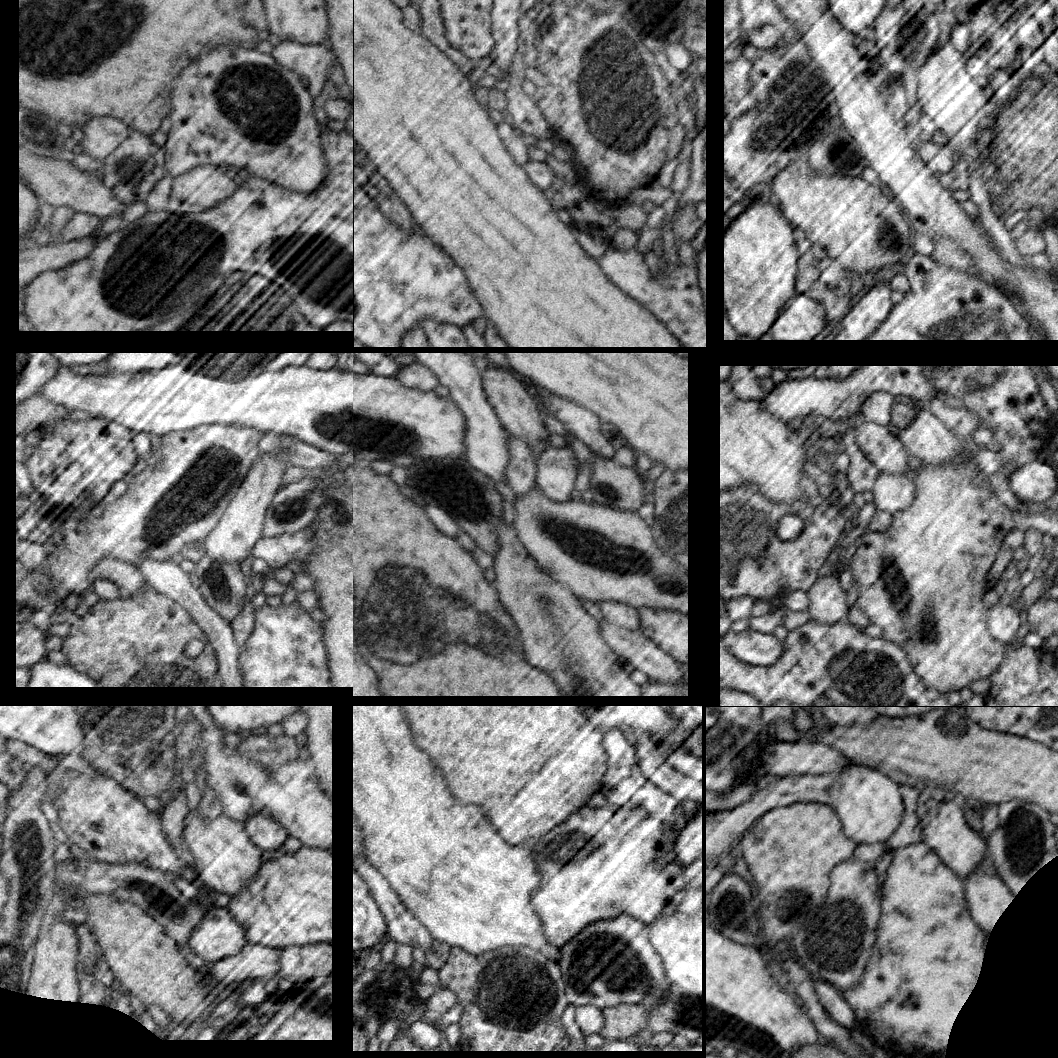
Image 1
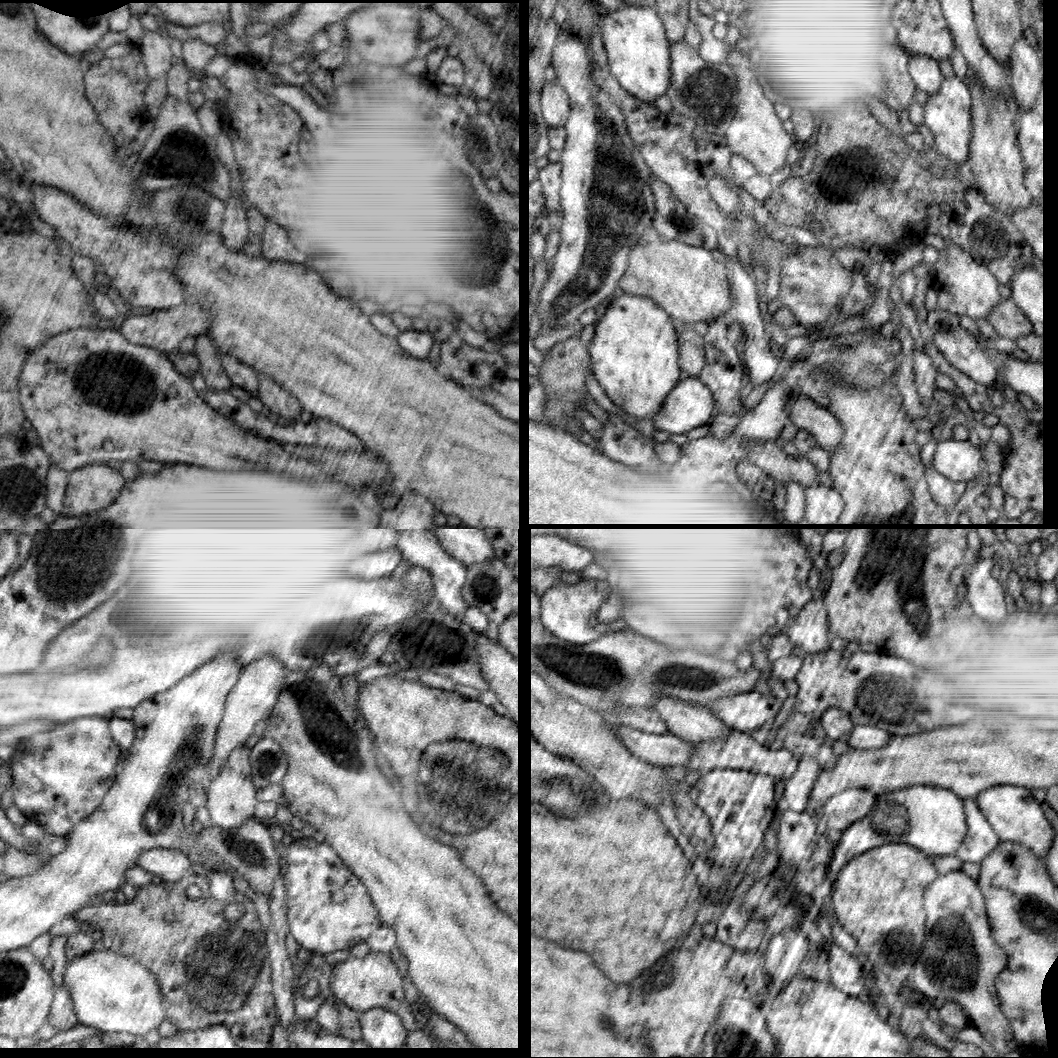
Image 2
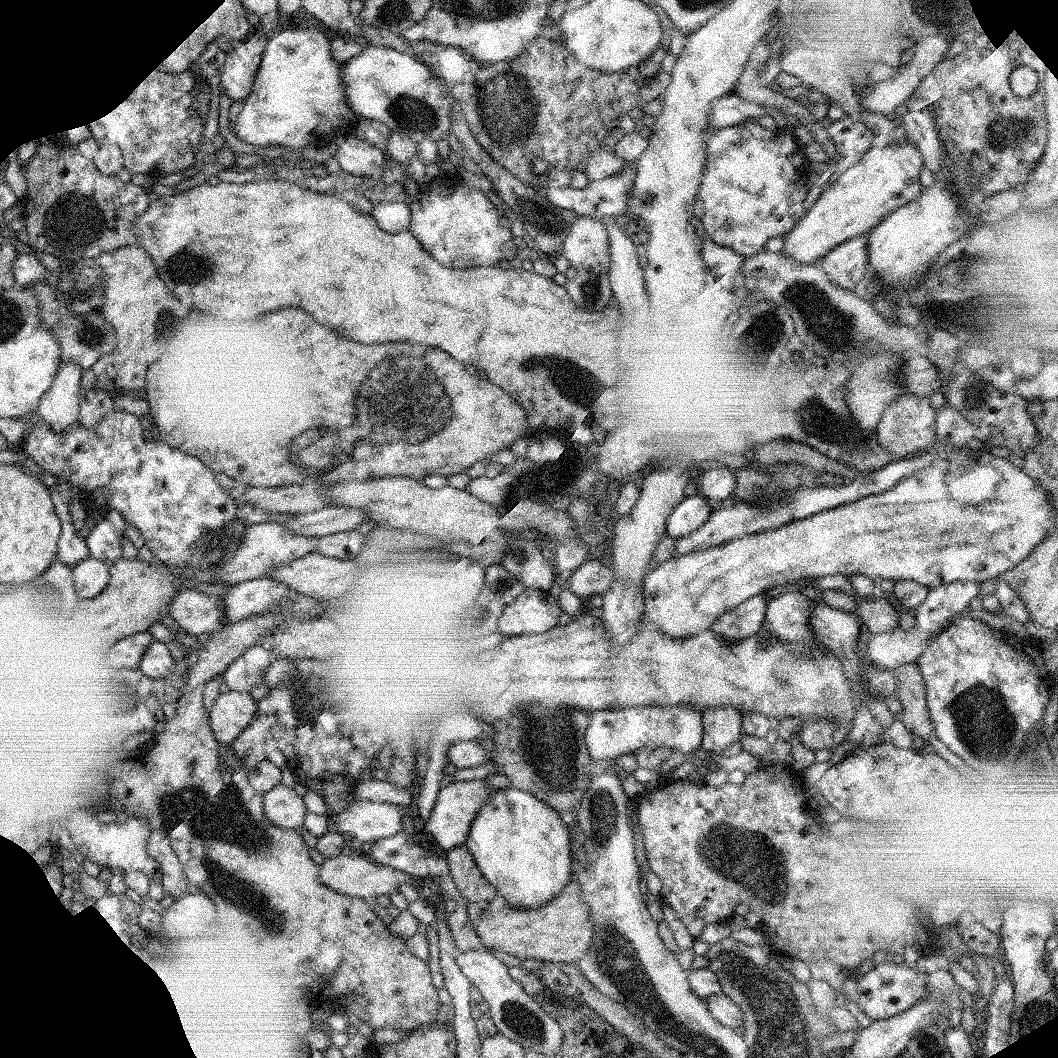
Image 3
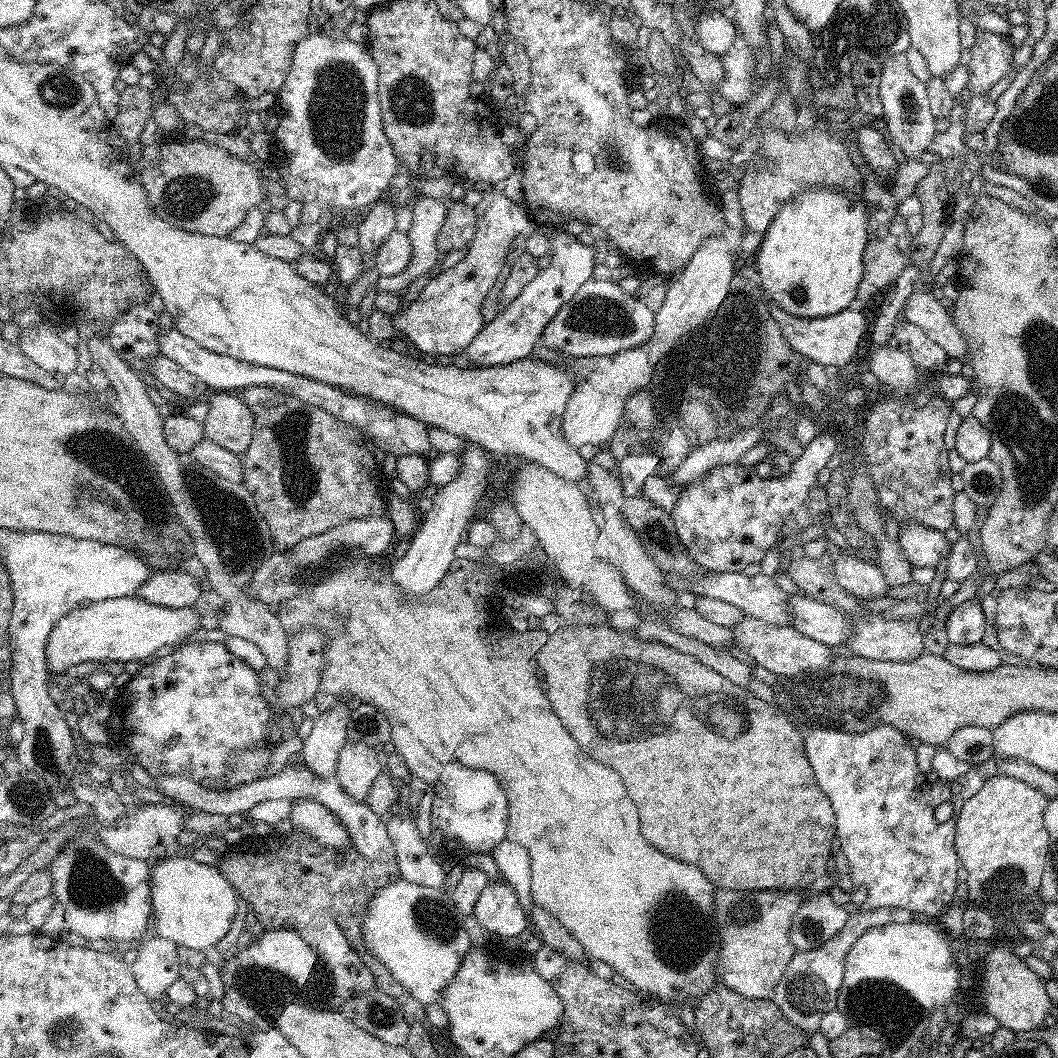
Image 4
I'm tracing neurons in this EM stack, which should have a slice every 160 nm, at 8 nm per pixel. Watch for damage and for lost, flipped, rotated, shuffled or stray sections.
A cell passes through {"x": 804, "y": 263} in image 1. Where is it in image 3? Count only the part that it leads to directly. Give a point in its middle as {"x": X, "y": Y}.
{"x": 472, "y": 885}

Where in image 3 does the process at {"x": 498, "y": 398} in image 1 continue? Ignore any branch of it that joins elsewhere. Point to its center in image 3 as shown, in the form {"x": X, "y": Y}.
{"x": 591, "y": 577}

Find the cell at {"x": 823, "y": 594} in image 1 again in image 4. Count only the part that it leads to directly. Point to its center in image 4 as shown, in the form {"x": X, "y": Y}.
{"x": 923, "y": 547}

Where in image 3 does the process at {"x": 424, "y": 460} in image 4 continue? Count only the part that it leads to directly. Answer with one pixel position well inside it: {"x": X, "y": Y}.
{"x": 715, "y": 485}

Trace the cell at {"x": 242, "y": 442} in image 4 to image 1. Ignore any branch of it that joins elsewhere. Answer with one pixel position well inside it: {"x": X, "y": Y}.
{"x": 202, "y": 190}

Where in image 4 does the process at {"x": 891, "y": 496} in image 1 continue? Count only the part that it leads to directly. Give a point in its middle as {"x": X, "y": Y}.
{"x": 972, "y": 443}

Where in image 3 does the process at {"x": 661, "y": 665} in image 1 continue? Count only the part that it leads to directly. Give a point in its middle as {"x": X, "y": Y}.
{"x": 332, "y": 519}

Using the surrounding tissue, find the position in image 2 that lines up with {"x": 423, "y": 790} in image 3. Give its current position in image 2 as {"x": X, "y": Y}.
{"x": 687, "y": 442}

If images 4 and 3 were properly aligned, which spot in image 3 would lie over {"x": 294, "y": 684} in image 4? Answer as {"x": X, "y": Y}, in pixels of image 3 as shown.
{"x": 676, "y": 266}

